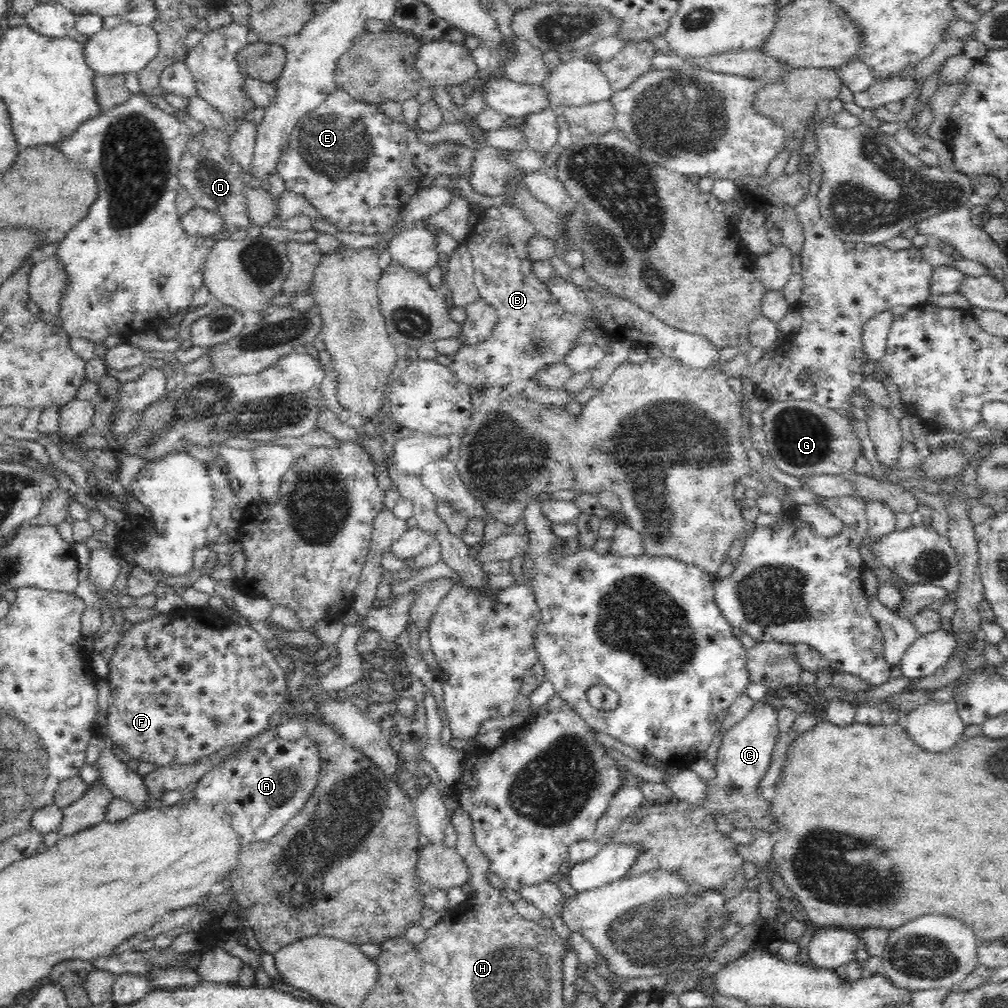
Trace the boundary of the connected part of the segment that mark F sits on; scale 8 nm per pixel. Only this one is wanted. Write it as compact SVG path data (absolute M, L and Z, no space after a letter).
M173 610L169 613L154 616L150 620L134 623L133 626L124 633L118 644L115 645L115 652L108 661L108 675L106 680L110 685L109 714L106 717L106 730L108 730L107 741L112 745L126 750L133 758L135 764L139 761L155 764L158 767L175 764L193 763L203 756L214 754L219 748L228 745L237 745L249 736L262 732L268 724L270 717L277 713L284 705L288 705L289 696L287 694L287 675L285 670L276 661L276 651L266 640L262 639L258 632L248 623L228 622L224 617L214 614L212 620L208 616L198 618L198 612L188 612L188 610Z

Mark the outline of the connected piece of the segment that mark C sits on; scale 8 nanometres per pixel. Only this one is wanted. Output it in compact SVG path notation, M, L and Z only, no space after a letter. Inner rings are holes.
M764 700L755 701L754 708L744 720L726 729L715 760L716 776L709 784L707 783L709 792L704 799L704 809L712 818L724 818L736 829L753 832L759 830L759 832L768 832L772 836L774 832L780 830L780 824L774 822L775 814L773 814L771 798L764 796L764 792L758 794L760 780L768 774L772 766L778 734L780 734L778 709L776 706L764 704ZM730 786L736 788L736 793L723 794L723 791Z

